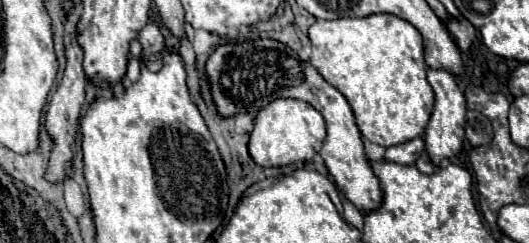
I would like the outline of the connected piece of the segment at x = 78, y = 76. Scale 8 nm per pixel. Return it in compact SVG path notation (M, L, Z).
M77 33L71 35L67 49L65 49L65 57L67 57L67 67L65 67L65 73L63 73L63 79L61 79L57 91L51 97L51 103L49 103L49 109L47 109L47 123L45 123L49 135L55 141L55 147L53 147L53 153L51 153L51 163L49 163L49 169L45 173L45 179L53 181L53 183L63 181L63 177L67 173L65 163L73 159L75 133L79 129L79 115L81 115L81 107L85 103L85 79L87 77L85 77L85 71L83 71L83 65L81 65L83 49L77 43Z

